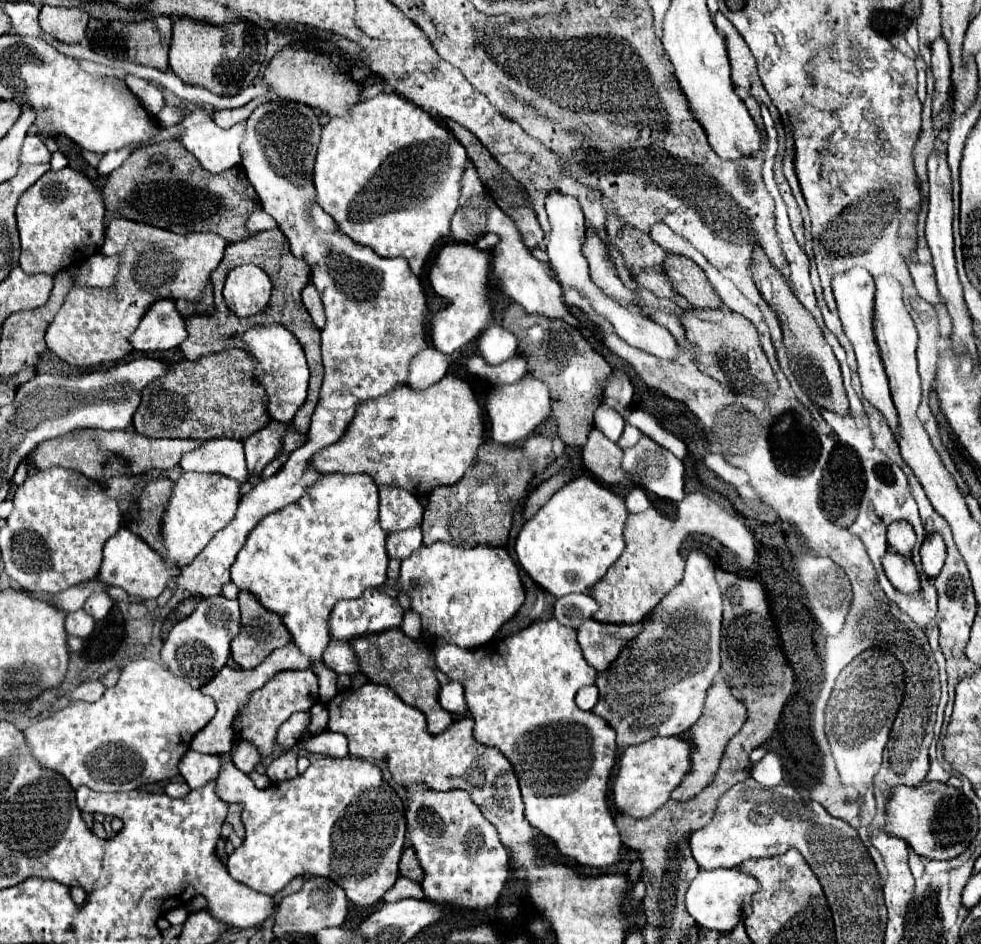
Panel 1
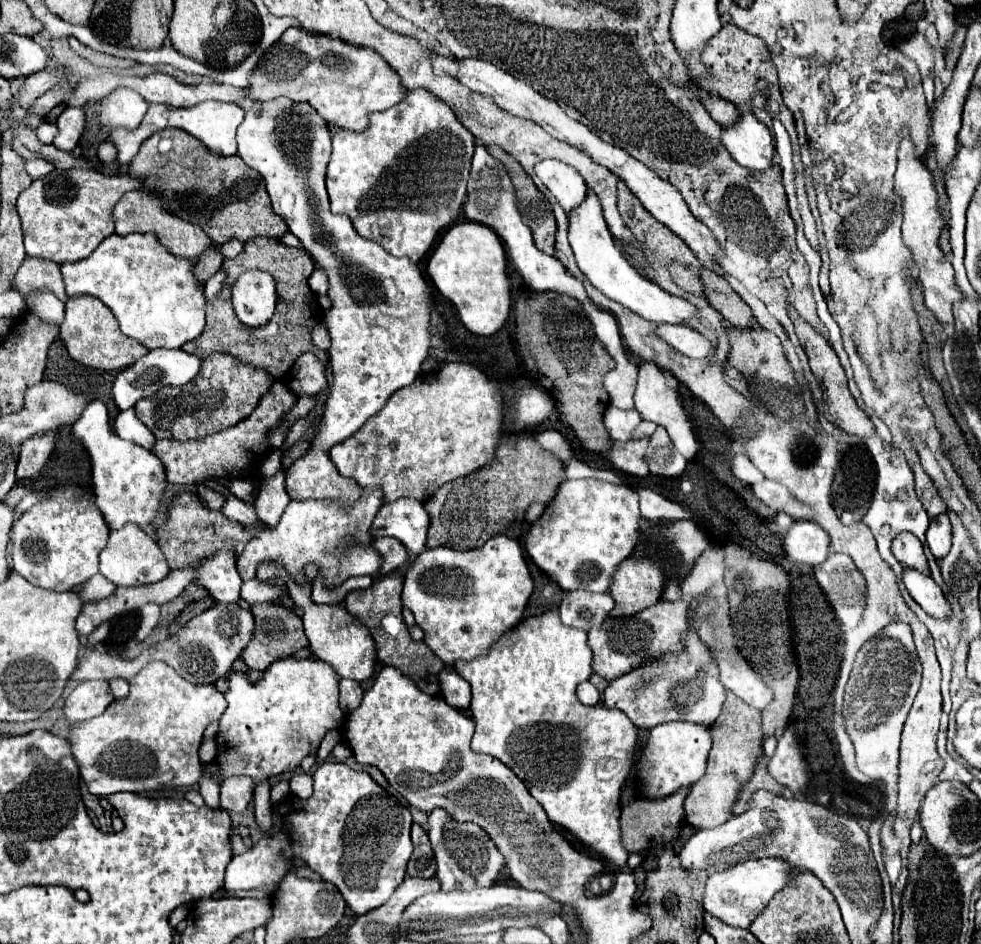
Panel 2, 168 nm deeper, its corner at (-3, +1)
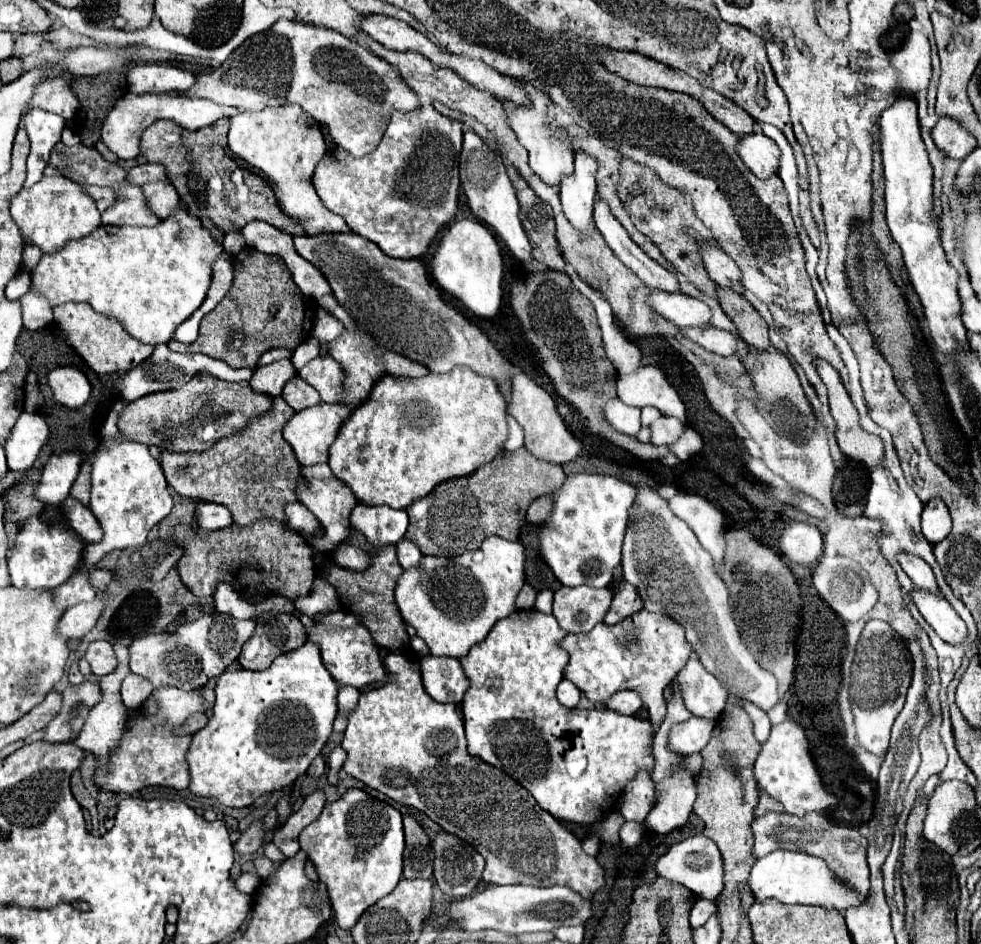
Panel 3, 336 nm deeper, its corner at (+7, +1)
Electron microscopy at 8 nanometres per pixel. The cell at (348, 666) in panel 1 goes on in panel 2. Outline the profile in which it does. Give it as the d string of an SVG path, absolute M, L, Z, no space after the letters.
M262 563L258 568L256 577L261 581L281 578L285 580L285 583L288 583L286 587L288 587L290 599L304 609L302 621L304 621L304 631L306 631L306 637L310 641L310 647L314 649L316 657L326 661L328 665L332 665L334 671L340 677L354 679L354 681L364 681L374 673L374 665L376 665L374 641L372 641L368 629L356 617L352 617L344 607L312 603L310 601L310 585L308 587L296 587L296 583L290 581L288 573L282 567L274 565L274 563Z

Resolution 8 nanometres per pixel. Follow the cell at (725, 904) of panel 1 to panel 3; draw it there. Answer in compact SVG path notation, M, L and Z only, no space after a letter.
M772 851L766 857L760 857L750 871L748 885L756 901L778 899L782 903L816 905L840 913L844 913L850 907L858 907L862 903L858 899L858 891L846 885L842 879L838 879L836 873L830 871L826 861L800 851Z

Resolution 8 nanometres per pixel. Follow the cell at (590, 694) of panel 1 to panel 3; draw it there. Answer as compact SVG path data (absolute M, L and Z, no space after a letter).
M562 679L560 685L558 685L558 689L556 689L558 701L560 701L564 707L568 707L568 709L574 709L574 707L576 707L580 695L582 695L580 689L578 689L572 681L568 681L568 679Z

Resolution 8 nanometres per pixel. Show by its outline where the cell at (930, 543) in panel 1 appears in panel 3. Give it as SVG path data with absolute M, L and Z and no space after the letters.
M934 497L926 503L922 511L922 533L930 543L940 543L948 537L952 529L952 517L940 497Z

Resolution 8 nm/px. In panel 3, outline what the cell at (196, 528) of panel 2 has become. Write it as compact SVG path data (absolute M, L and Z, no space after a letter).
M260 519L250 527L234 523L214 533L200 529L198 535L192 533L190 525L178 525L174 531L174 541L184 547L184 555L178 561L180 577L196 597L212 597L220 583L230 583L238 593L244 593L252 585L264 585L266 589L294 601L308 595L314 585L316 569L310 545L302 535L272 519Z

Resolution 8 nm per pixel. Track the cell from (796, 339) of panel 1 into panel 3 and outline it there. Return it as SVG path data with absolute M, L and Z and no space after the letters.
M818 361L818 375L822 377L824 385L828 387L828 399L830 399L830 411L832 411L832 417L836 419L836 439L838 439L838 445L842 449L842 453L846 453L850 459L854 461L860 461L864 463L868 469L876 469L884 457L884 443L880 437L876 435L870 435L866 433L862 427L860 427L860 415L856 411L856 407L852 405L852 399L850 395L846 393L844 385L842 385L842 379L838 375L838 371L834 367L830 367L826 361Z

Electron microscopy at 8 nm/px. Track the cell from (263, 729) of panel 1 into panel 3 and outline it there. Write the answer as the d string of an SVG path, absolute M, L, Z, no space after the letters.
M306 641L300 649L280 655L264 671L226 671L220 675L216 687L216 703L208 725L192 735L188 747L190 765L190 791L200 797L218 799L226 807L242 809L252 805L258 797L272 791L280 791L296 783L308 769L308 765L320 755L328 737L332 735L332 723L338 711L336 705L338 683L332 679L322 663L320 647L314 641Z

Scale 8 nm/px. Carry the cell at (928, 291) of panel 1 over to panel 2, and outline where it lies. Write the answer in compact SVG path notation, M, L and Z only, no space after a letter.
M904 131L904 139L898 149L898 169L894 175L894 189L902 197L902 209L904 209L904 223L902 223L902 239L908 245L908 249L914 255L914 261L920 269L920 283L924 289L924 303L926 307L946 325L954 325L952 317L952 303L962 299L962 293L954 281L954 269L950 261L944 257L944 253L938 247L938 235L944 227L944 219L938 209L938 195L934 189L934 181L922 159L914 157L914 145L908 139L908 133Z

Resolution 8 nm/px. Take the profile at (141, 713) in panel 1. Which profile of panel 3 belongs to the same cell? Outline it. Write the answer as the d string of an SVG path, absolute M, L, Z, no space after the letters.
M160 687L152 693L158 699L160 711L156 715L148 715L144 709L138 709L134 719L126 721L126 729L122 735L122 743L116 749L114 757L108 761L110 771L102 771L96 767L94 771L94 783L104 791L114 793L134 793L150 785L160 787L172 787L172 789L186 789L188 787L188 763L186 763L186 751L190 745L190 735L176 737L172 731L182 725L188 715L196 711L206 711L202 697L198 691L182 691L176 687Z

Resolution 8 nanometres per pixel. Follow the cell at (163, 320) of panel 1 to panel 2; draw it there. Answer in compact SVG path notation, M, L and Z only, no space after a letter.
M132 233L126 237L110 235L96 247L96 251L90 257L80 259L76 263L64 263L62 277L66 283L68 297L92 295L98 297L102 303L106 303L116 315L120 323L120 331L124 335L140 341L148 349L156 349L156 347L180 349L186 341L196 339L204 331L206 297L204 297L204 289L196 283L192 267L194 265L190 261L168 253L152 233L146 235Z

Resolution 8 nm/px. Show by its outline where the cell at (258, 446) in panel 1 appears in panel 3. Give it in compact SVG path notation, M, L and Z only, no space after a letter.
M298 375L292 377L282 391L282 397L286 397L286 401L294 407L294 409L306 409L310 405L320 403L320 395L306 383L302 381Z

